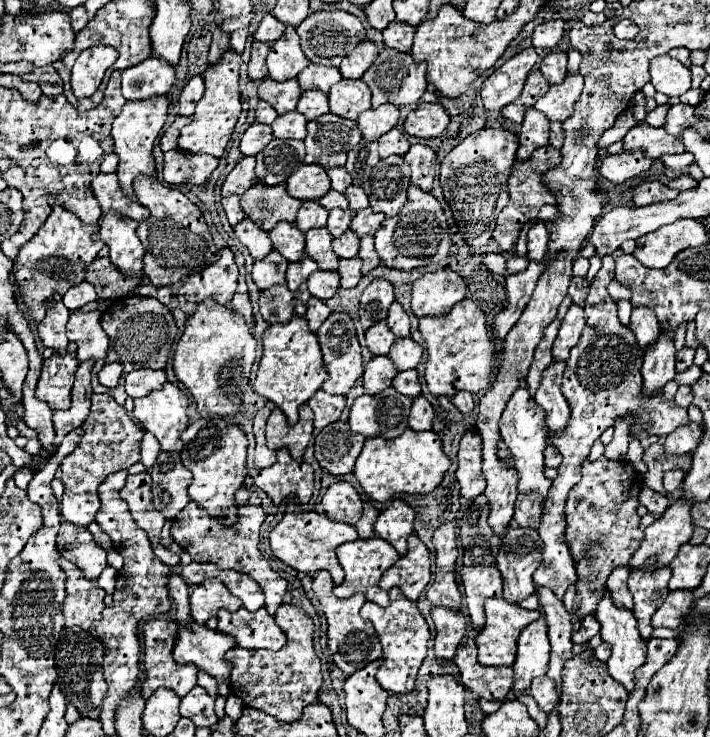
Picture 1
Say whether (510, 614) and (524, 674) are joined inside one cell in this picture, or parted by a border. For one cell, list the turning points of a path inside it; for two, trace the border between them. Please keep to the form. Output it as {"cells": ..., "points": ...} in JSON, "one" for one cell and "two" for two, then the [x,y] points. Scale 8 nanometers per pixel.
{"cells":"two","points":[[512,667],[516,659],[517,641],[521,631],[527,625],[540,619],[542,614]]}

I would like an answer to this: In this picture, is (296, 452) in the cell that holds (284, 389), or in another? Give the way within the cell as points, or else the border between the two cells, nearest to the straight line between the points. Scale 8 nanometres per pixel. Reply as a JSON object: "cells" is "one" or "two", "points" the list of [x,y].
{"cells":"two","points":[[273,407],[281,409],[286,415],[289,425],[293,426],[297,424],[299,418],[298,410],[304,404],[308,404]]}

